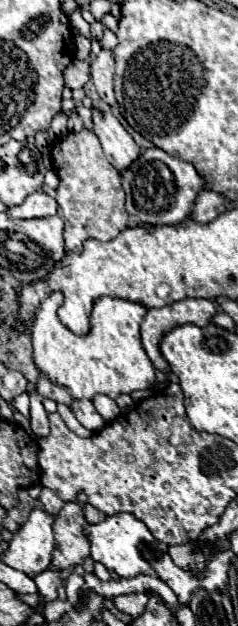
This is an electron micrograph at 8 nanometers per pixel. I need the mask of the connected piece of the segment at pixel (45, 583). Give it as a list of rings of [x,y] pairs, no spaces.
[[[44,570],[44,572],[40,572],[40,576],[34,578],[34,582],[38,586],[38,592],[46,598],[46,602],[56,600],[58,598],[58,588],[64,584],[58,570]]]

